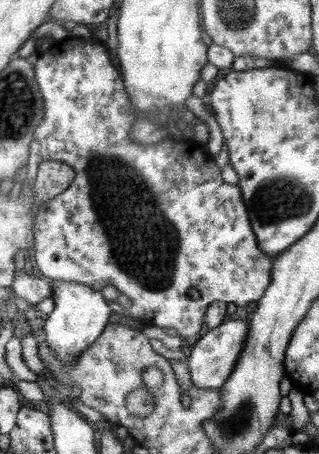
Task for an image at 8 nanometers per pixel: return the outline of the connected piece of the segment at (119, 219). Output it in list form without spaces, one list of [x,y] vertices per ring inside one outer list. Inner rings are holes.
[[[59,34],[56,35],[53,45],[48,50],[38,52],[38,54],[38,60],[33,66],[36,71],[36,81],[44,95],[44,117],[40,122],[40,127],[36,127],[36,135],[30,146],[26,165],[28,168],[26,187],[37,176],[37,168],[42,160],[60,160],[75,171],[75,178],[66,191],[56,195],[55,198],[44,200],[35,215],[34,259],[36,267],[47,277],[47,280],[74,281],[74,283],[86,285],[100,292],[107,285],[112,285],[120,292],[120,295],[125,295],[132,302],[128,308],[118,304],[116,300],[108,302],[112,312],[142,320],[146,326],[176,329],[182,337],[192,337],[200,331],[207,307],[213,301],[222,300],[226,303],[234,303],[238,307],[250,308],[260,300],[270,286],[272,259],[264,255],[256,243],[240,188],[222,179],[221,169],[211,160],[212,156],[208,154],[206,146],[187,138],[178,143],[176,140],[172,141],[171,136],[164,143],[158,142],[150,145],[135,143],[131,139],[131,127],[138,117],[130,103],[122,76],[110,60],[107,46],[96,37],[86,40],[80,35]],[[190,289],[196,289],[200,293],[200,299],[197,301],[190,299],[187,295]]]

